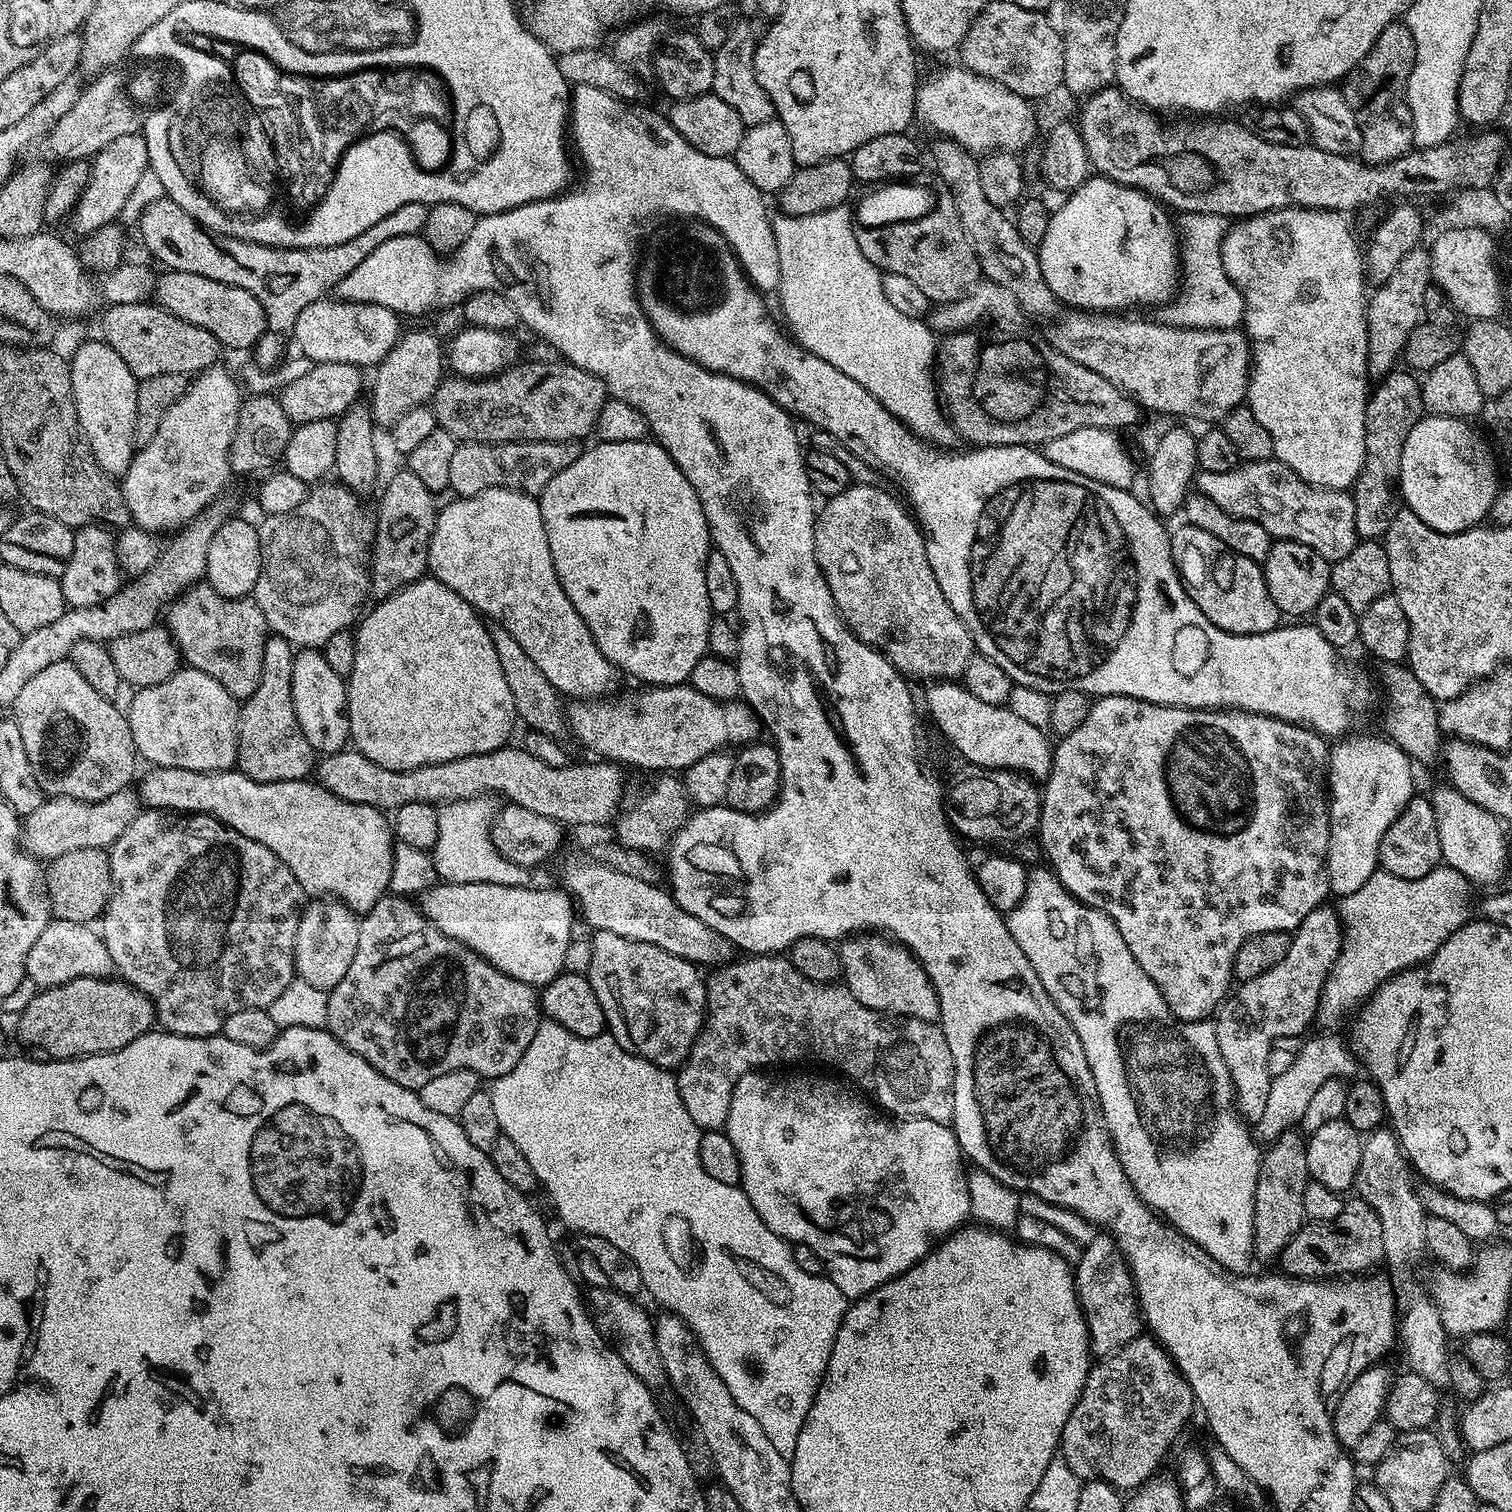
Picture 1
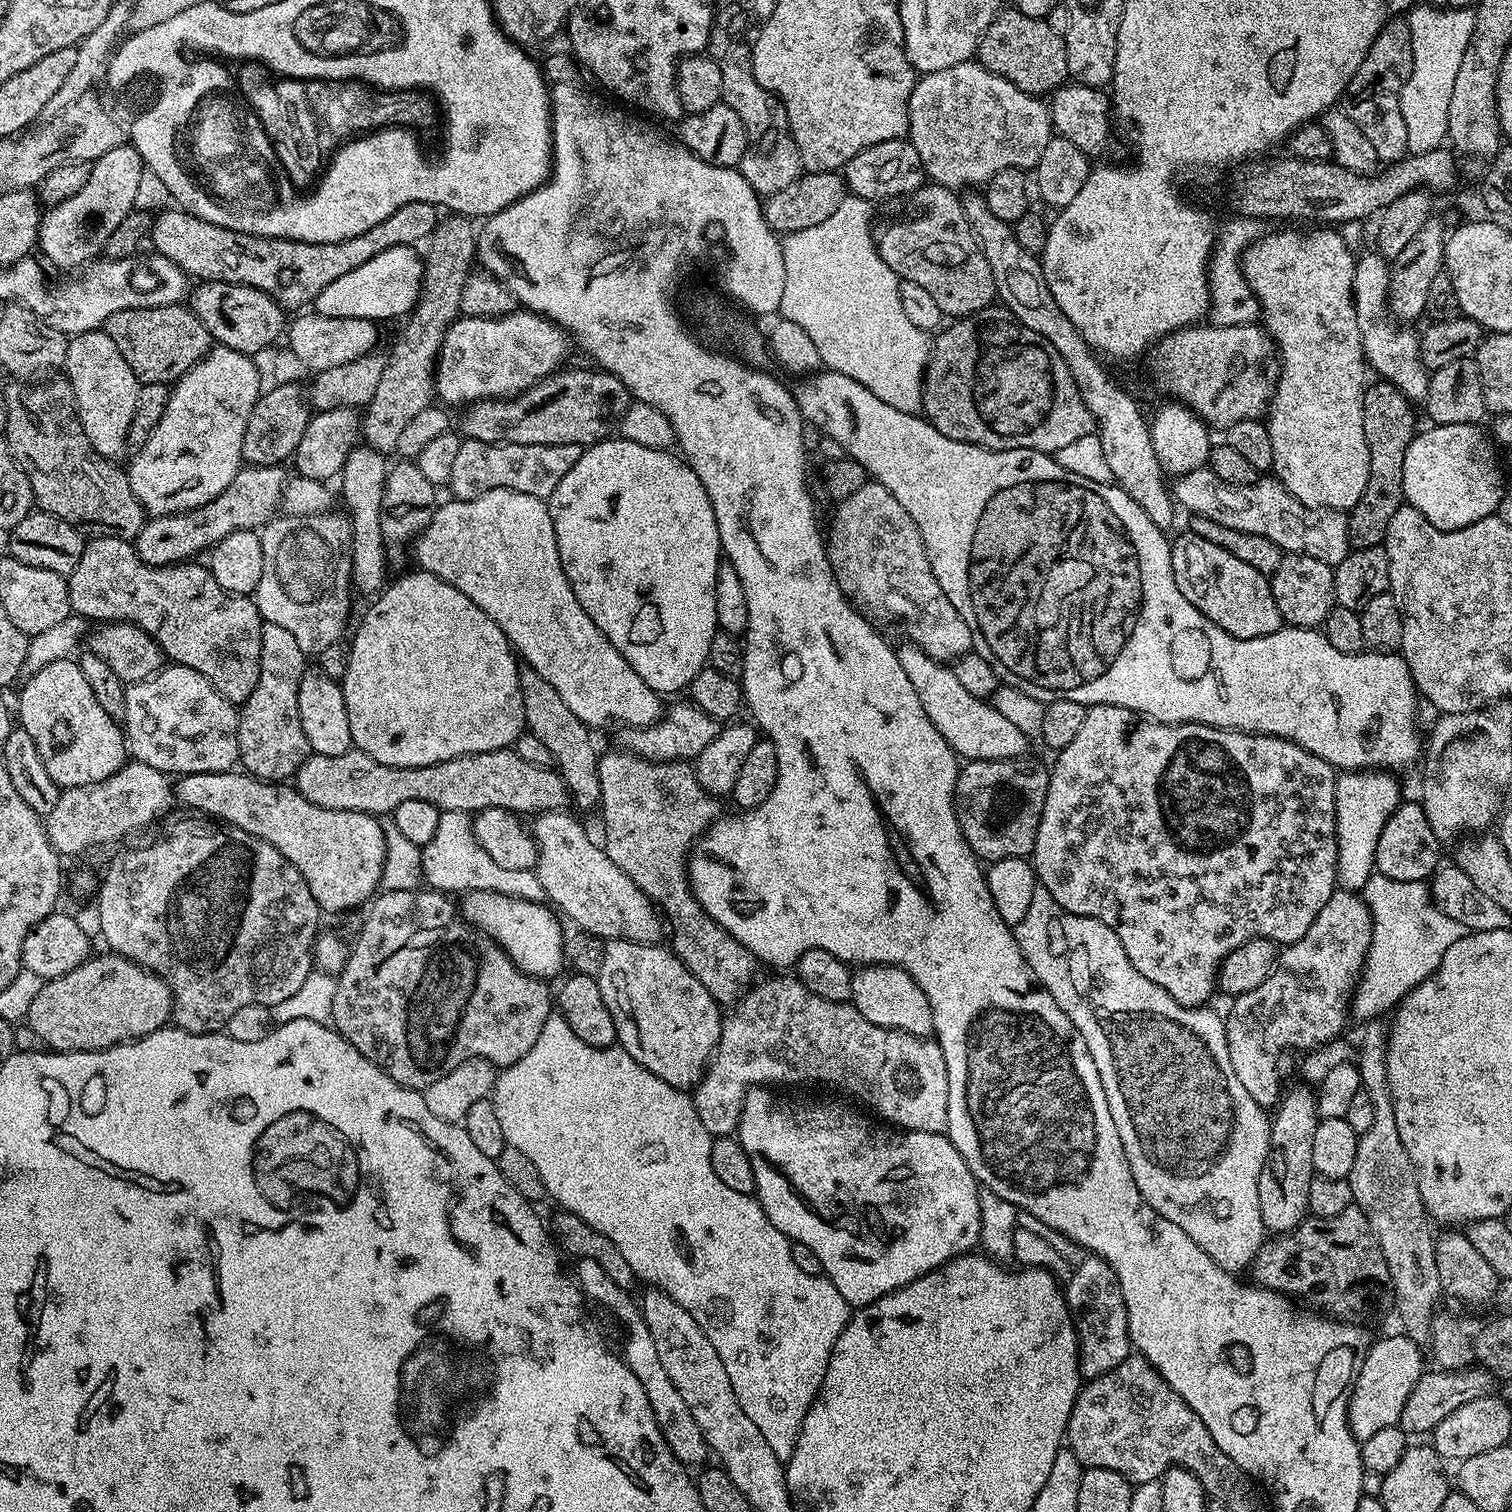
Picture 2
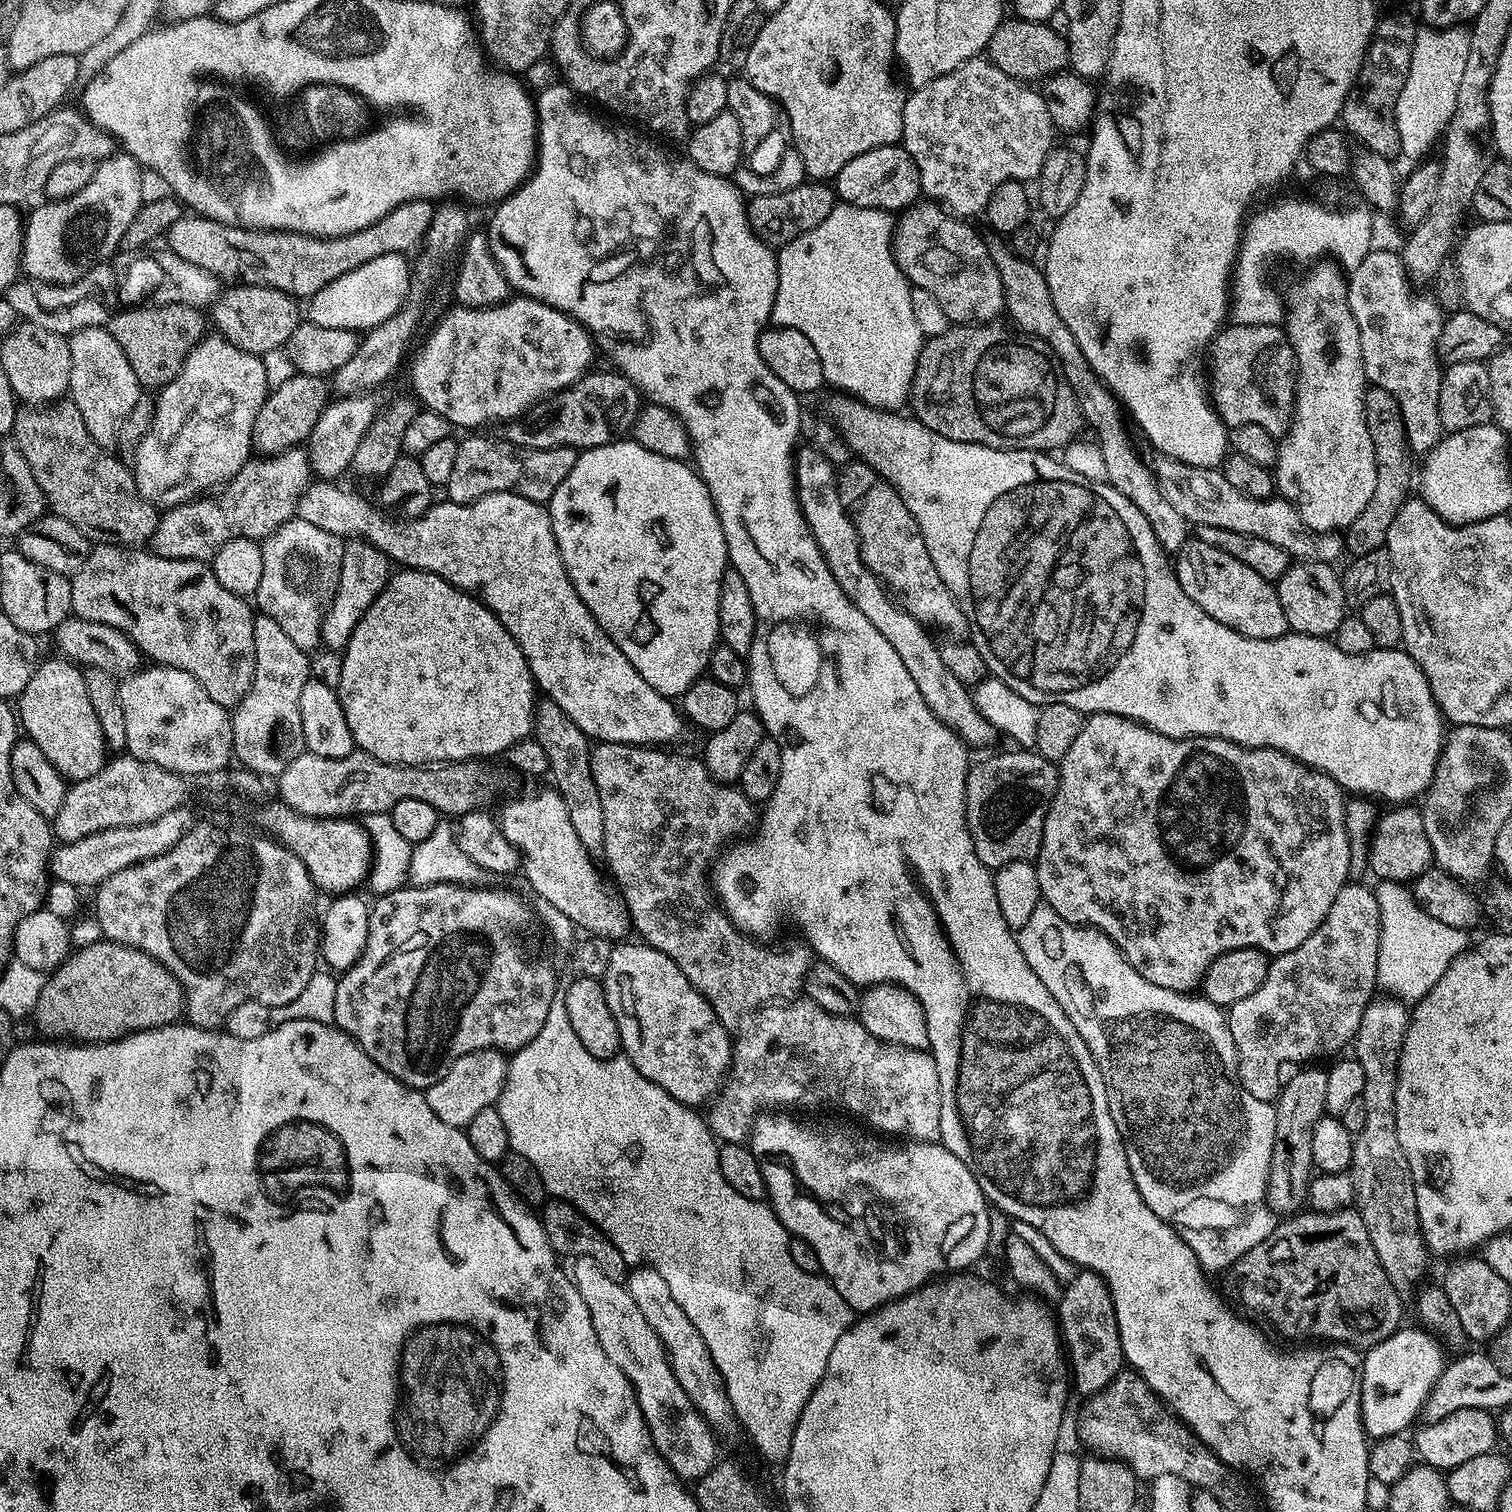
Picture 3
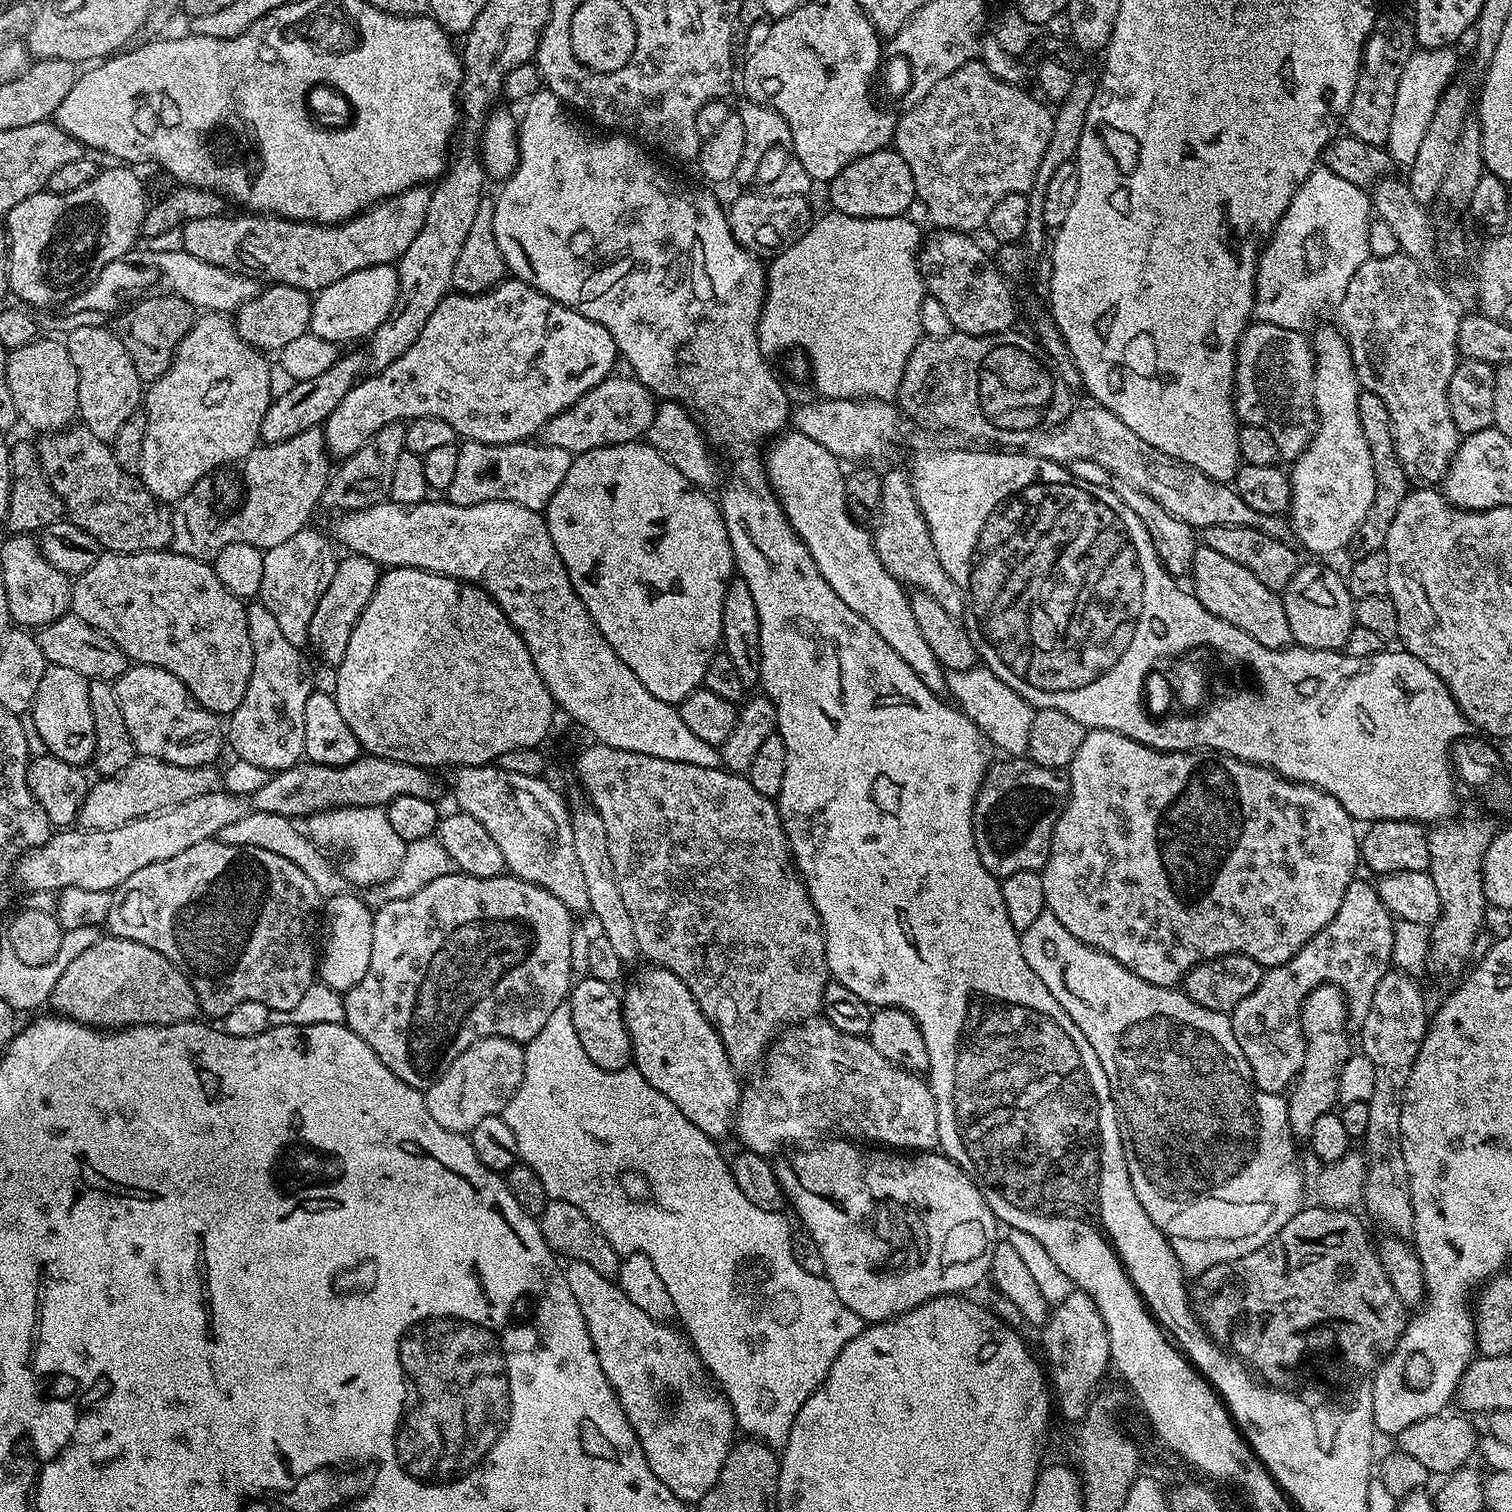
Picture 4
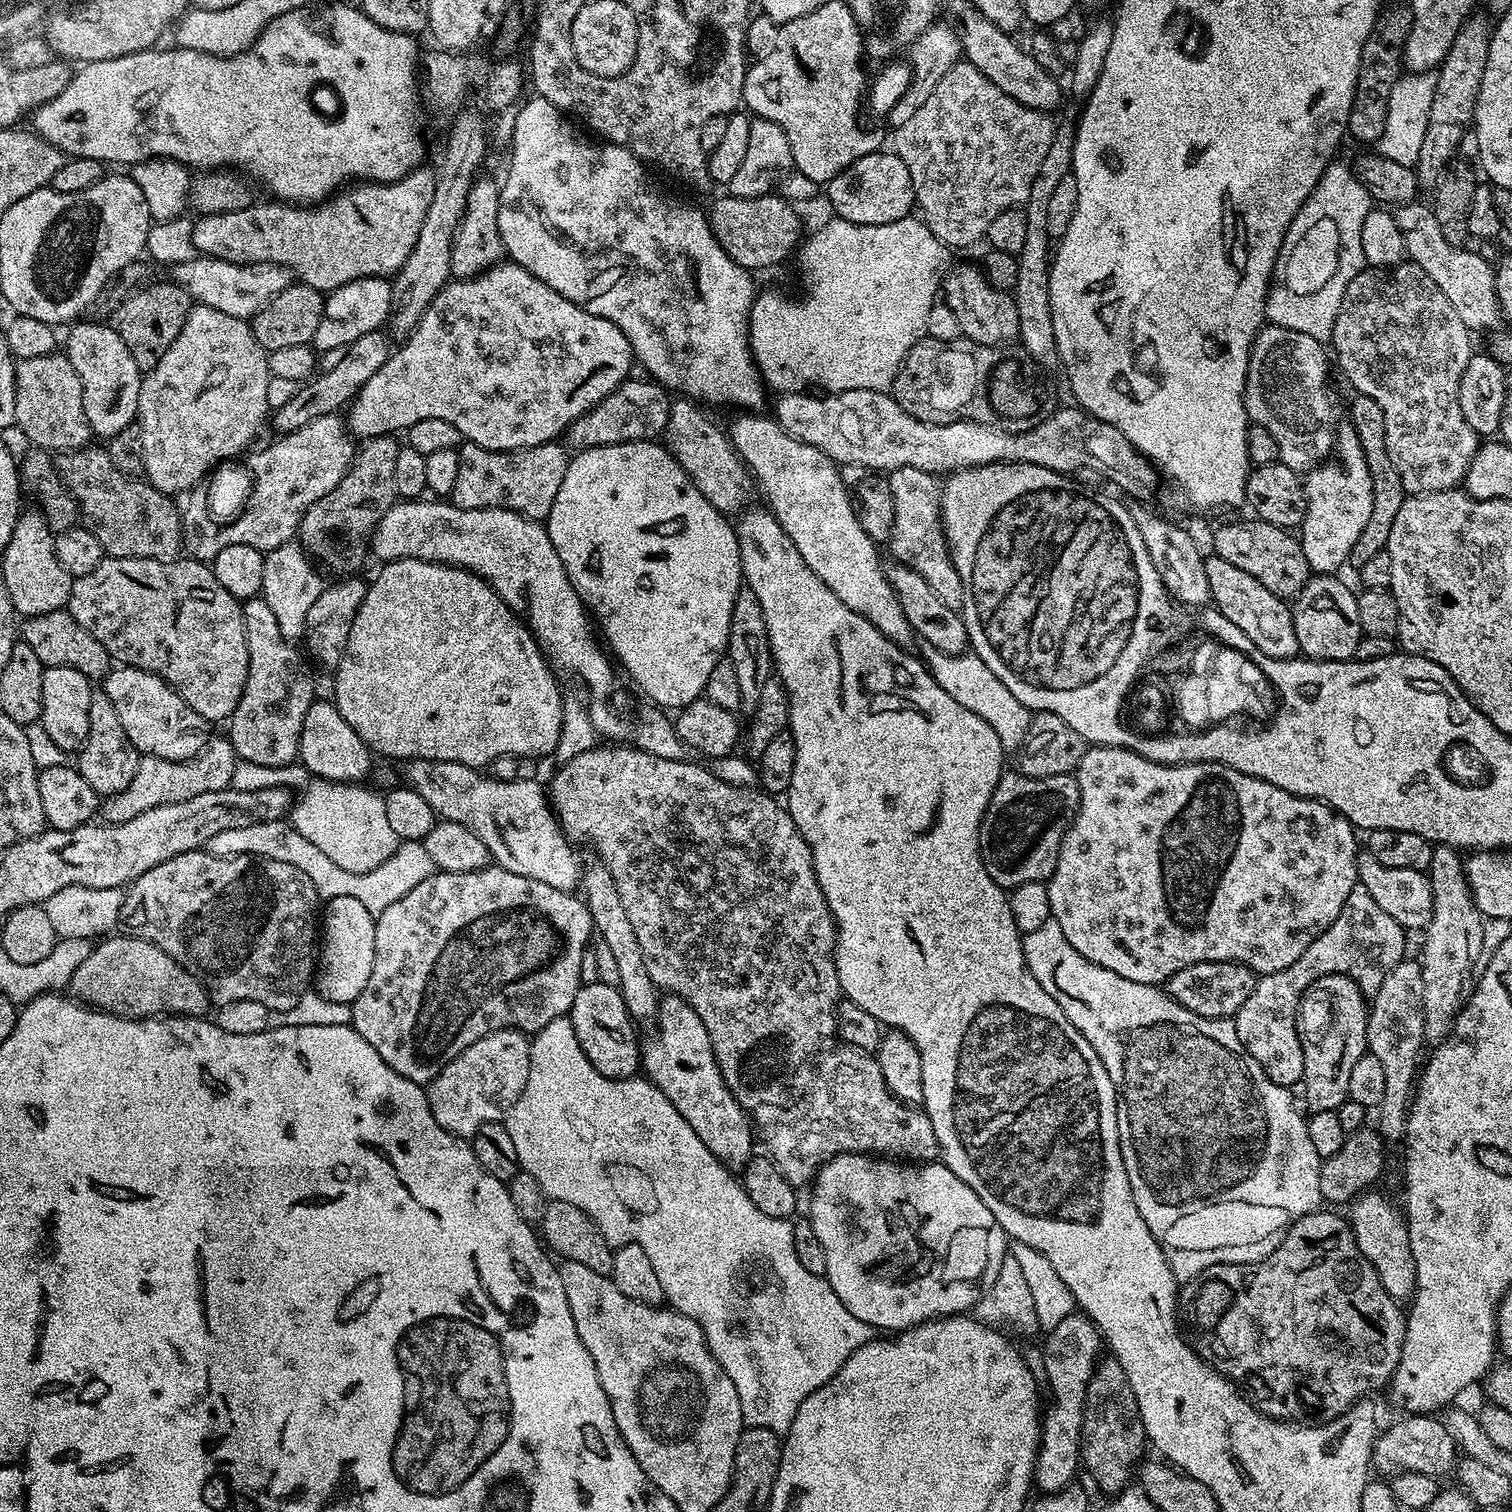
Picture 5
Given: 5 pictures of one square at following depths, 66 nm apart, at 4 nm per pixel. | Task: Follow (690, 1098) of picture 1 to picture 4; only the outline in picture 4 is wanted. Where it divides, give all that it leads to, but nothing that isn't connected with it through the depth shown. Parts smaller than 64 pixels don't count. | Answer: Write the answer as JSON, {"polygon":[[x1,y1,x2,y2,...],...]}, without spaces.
{"polygon":[[813,1018,785,1027,771,1041,763,1060,764,1073,741,1091,734,1117,735,1135,740,1135,747,1151,772,1154,783,1140,812,1142,817,1138,859,1138,916,1154,931,1153,939,1145,938,1114,927,1079,893,1066,864,1036,851,1036,826,1019]]}

